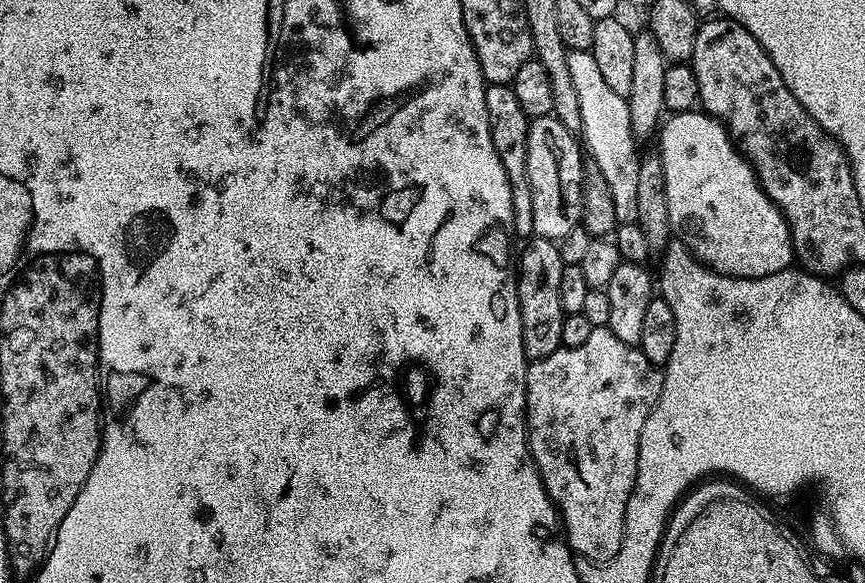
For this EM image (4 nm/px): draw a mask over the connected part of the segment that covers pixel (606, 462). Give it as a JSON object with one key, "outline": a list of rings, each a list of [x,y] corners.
{"outline":[[[607,326],[593,327],[590,338],[586,338],[586,342],[582,342],[582,346],[577,348],[561,346],[557,352],[550,354],[544,360],[534,360],[528,365],[528,406],[526,409],[528,449],[532,452],[532,461],[536,463],[536,469],[540,471],[540,480],[544,483],[544,489],[546,489],[549,498],[556,506],[558,520],[562,525],[562,532],[566,537],[568,547],[572,549],[577,557],[585,556],[583,558],[585,561],[607,562],[613,560],[622,546],[626,506],[636,485],[642,430],[646,426],[648,415],[658,402],[663,385],[664,378],[661,369],[657,365],[651,364],[646,358],[646,354],[641,352],[639,347],[622,342],[622,338],[614,335]]]}

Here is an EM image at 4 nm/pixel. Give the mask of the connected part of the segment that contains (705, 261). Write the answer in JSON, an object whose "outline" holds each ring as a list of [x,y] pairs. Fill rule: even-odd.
{"outline":[[[703,110],[669,115],[659,129],[659,136],[658,155],[664,163],[664,185],[670,222],[684,247],[705,268],[722,276],[745,280],[781,272],[793,263],[792,235],[788,233],[788,224],[784,221],[783,214],[764,193],[752,165],[744,159],[732,137],[728,135],[727,128],[715,116],[710,116]]]}

